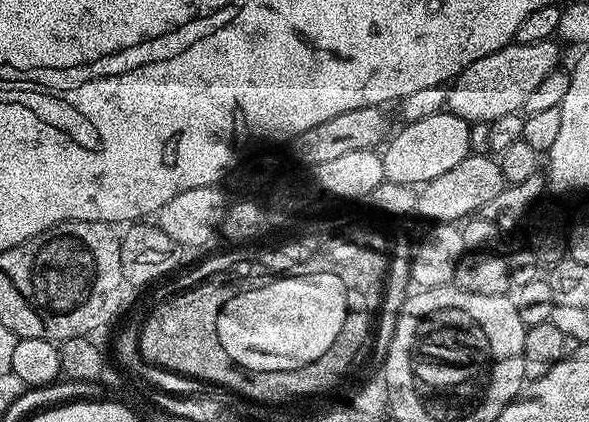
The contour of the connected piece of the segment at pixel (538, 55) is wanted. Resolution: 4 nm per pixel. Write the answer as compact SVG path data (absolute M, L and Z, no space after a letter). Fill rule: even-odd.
M554 39L532 44L512 42L485 58L477 58L477 62L470 64L447 88L446 111L472 124L490 124L504 114L519 112L525 106L529 94L533 94L533 90L545 82L550 72L560 67L558 46Z

